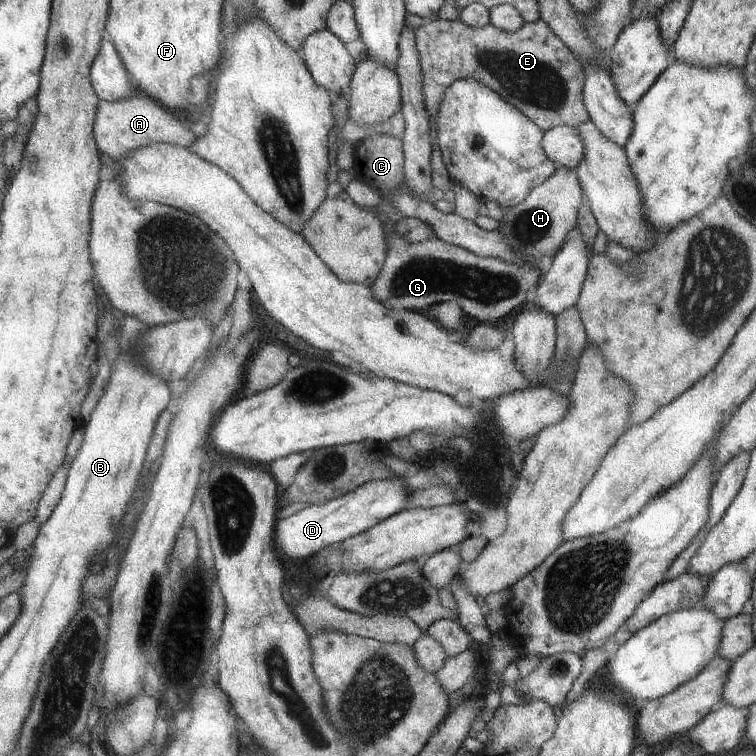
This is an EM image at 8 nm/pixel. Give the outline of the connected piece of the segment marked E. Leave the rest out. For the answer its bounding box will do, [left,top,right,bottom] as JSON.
[417,19,589,132]

